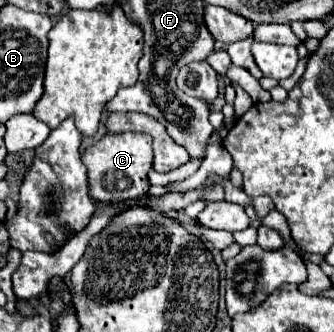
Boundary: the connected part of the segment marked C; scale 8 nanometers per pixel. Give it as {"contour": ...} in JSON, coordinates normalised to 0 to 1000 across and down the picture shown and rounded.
{"contour":[[[368,401],[368,407],[314,407],[284,437],[254,449],[243,467],[249,497],[260,503],[266,587],[284,605],[338,605],[416,593],[446,575],[440,521],[458,491],[452,425],[428,401]]]}

